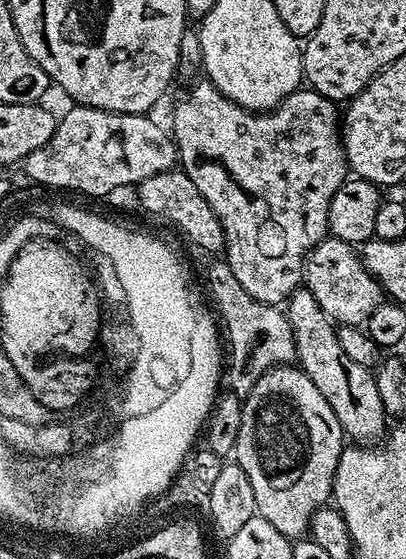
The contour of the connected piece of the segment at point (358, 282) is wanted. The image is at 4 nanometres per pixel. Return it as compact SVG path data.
M327 237L323 242L319 242L304 260L304 281L303 285L317 298L318 304L333 323L346 326L359 327L367 323L368 318L382 303L382 291L376 279L366 267L364 267L361 255L356 254L351 245L334 237Z

